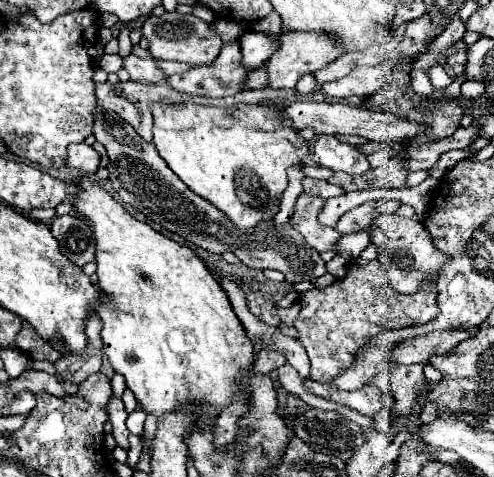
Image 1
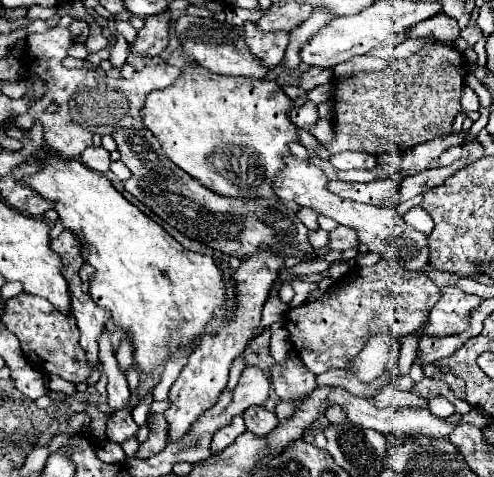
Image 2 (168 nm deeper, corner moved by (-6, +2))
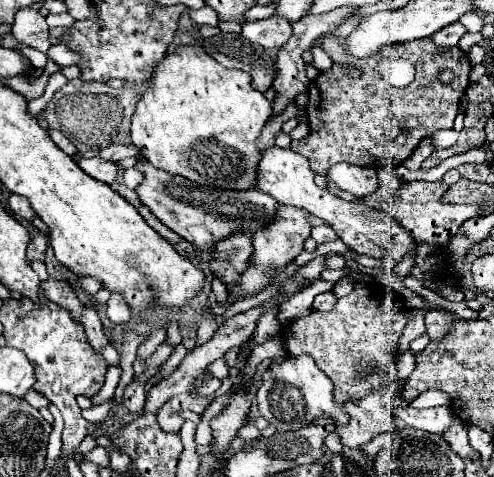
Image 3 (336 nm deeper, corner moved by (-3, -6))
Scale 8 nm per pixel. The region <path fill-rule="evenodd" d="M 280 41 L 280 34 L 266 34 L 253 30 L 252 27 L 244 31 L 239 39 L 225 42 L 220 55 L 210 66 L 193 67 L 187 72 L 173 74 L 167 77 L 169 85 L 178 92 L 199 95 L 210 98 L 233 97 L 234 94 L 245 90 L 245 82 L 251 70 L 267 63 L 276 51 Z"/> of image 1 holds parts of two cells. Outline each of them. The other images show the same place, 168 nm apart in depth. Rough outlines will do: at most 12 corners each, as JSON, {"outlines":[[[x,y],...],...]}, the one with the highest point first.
{"outlines":[[[250,27],[241,34],[241,65],[251,71],[267,63],[280,34]],[[241,41],[222,45],[210,66],[167,77],[178,92],[210,98],[245,90]]]}

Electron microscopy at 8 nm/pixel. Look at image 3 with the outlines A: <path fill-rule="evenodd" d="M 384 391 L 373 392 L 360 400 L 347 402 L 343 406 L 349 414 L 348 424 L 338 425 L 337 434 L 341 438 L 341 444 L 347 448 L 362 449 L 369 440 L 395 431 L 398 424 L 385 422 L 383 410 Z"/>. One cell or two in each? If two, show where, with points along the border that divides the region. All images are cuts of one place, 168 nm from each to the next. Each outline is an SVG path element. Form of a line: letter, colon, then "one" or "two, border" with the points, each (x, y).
A: one

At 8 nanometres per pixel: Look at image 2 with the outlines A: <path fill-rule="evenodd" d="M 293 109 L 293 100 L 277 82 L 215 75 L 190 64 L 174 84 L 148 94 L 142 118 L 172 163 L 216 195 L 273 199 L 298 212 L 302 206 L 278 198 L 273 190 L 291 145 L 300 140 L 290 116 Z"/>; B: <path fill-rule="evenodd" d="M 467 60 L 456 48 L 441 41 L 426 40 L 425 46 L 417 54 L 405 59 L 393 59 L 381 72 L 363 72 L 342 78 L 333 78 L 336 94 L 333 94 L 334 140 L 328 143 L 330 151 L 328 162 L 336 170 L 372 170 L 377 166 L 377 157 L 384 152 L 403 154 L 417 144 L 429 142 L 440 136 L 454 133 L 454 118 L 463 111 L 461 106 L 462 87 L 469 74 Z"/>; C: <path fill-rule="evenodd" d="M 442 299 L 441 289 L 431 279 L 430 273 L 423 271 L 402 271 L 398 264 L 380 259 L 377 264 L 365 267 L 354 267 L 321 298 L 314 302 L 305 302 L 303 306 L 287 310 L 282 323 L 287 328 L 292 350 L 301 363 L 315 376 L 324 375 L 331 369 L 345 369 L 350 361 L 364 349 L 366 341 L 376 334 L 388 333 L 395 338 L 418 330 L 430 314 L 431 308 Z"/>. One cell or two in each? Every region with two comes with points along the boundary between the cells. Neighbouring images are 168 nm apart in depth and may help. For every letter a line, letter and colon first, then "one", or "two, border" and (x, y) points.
A: one
B: two, border (330, 153), (355, 150), (372, 153), (376, 157)
C: one

